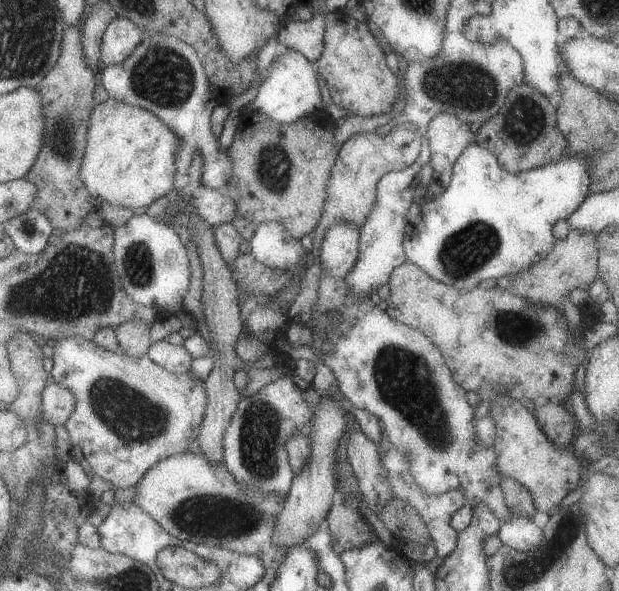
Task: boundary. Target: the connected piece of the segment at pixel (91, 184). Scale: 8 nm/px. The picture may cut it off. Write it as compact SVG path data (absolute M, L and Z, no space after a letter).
M113 98L93 105L86 133L86 148L80 169L80 180L98 203L105 201L118 208L140 212L160 197L170 195L174 188L176 149L182 141L152 113Z

